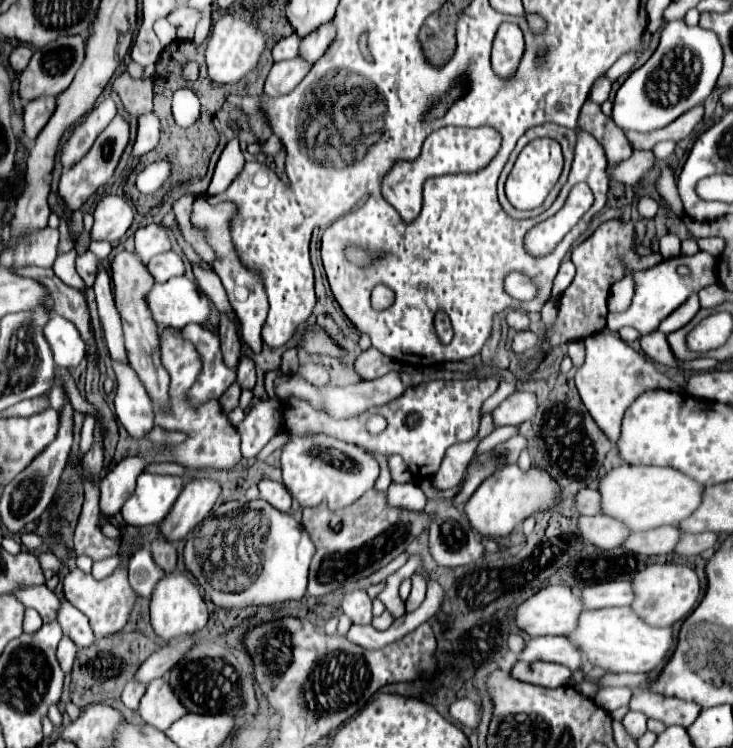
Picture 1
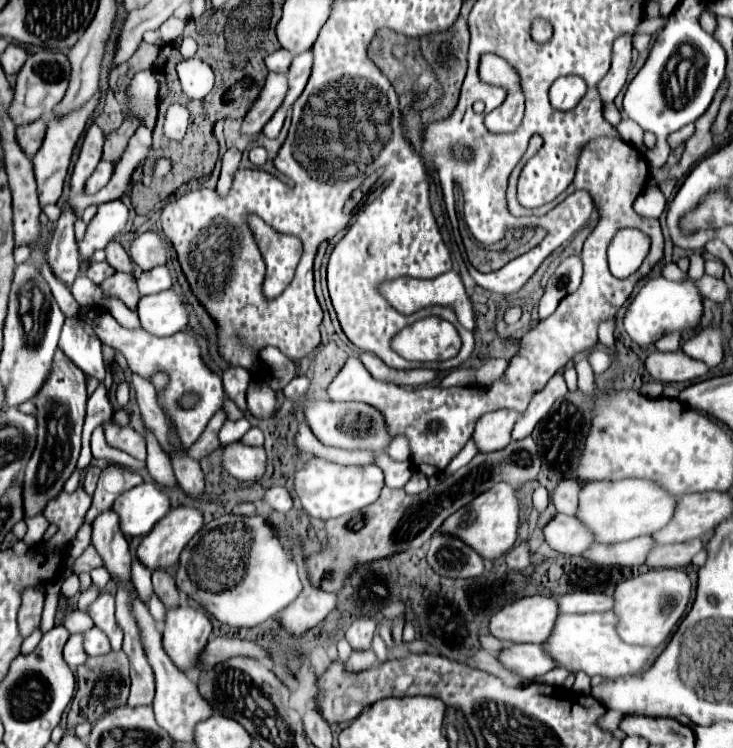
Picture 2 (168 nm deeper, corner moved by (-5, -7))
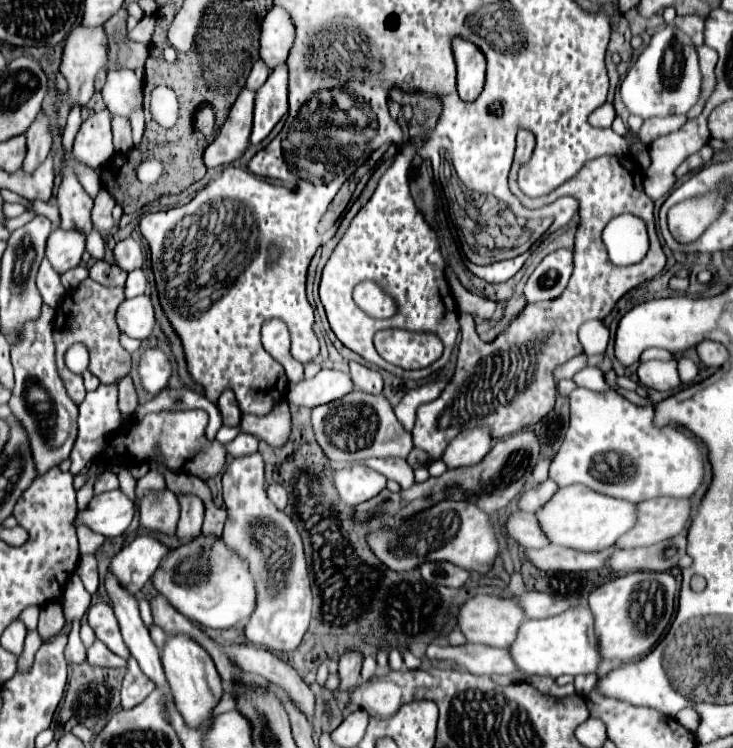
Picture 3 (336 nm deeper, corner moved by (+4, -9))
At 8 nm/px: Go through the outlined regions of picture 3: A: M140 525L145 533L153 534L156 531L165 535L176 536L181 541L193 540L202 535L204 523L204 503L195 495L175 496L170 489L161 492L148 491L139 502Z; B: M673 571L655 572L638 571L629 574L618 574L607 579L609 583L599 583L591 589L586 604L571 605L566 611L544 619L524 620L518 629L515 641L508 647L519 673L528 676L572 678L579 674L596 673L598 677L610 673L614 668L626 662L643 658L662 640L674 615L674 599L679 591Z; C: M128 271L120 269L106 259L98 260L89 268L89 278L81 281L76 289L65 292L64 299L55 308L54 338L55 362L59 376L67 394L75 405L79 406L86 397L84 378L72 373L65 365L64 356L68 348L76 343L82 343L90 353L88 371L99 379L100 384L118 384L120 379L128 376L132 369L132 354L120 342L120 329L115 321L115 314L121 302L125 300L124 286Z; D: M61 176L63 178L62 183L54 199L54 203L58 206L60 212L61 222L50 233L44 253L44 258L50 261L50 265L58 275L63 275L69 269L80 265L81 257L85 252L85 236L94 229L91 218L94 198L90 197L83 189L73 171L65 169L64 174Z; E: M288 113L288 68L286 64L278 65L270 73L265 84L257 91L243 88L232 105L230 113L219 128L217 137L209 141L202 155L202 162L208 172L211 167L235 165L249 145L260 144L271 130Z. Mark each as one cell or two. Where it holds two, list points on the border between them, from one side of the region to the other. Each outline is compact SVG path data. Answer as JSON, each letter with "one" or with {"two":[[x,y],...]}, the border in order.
{"A":{"two":[[178,496],[179,517],[175,528],[176,533]]},"B":{"two":[[586,603],[593,618],[593,632],[597,650],[601,655],[596,672]]},"C":{"two":[[89,278],[106,286],[123,286]]},"D":{"two":[[57,227],[64,230],[77,229],[86,235]]},"E":{"two":[[256,92],[254,94],[252,125],[249,133],[250,143]]}}

